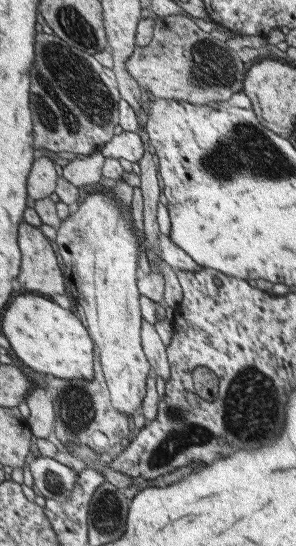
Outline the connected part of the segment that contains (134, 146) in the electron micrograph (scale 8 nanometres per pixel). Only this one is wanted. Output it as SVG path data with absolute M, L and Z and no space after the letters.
M124 130L122 134L116 135L113 141L105 145L101 151L106 158L128 159L131 162L140 163L149 148L146 138L142 133Z

